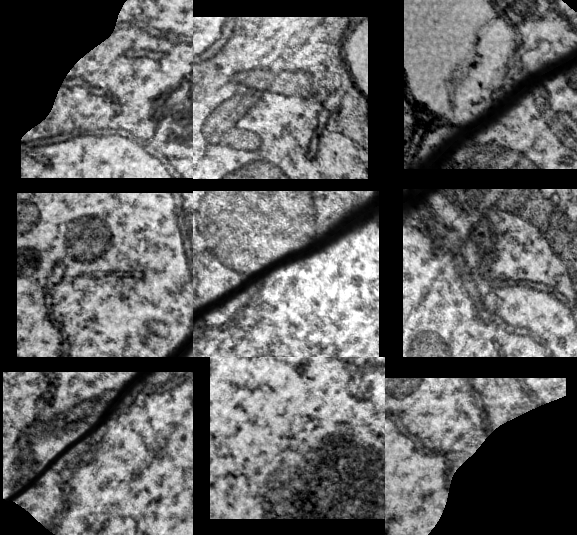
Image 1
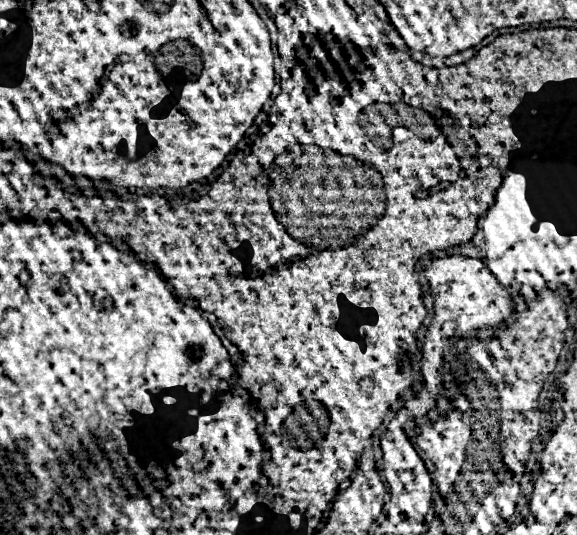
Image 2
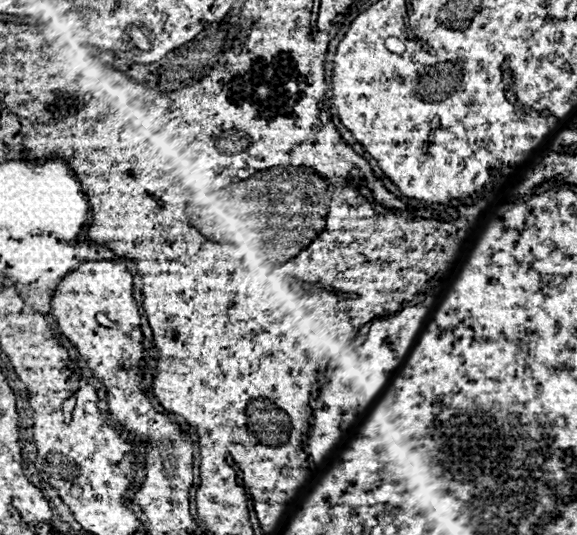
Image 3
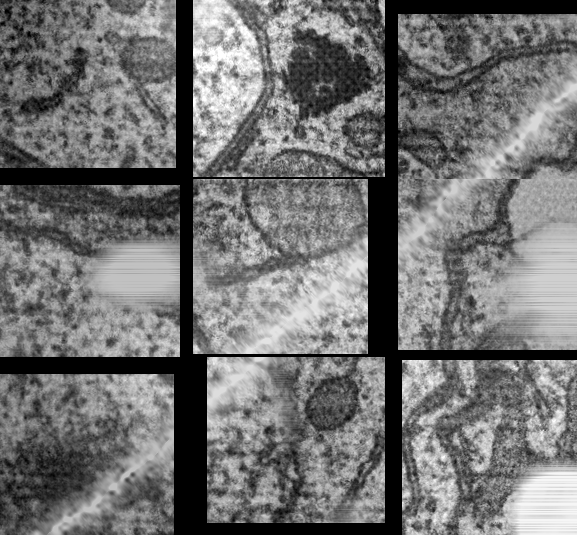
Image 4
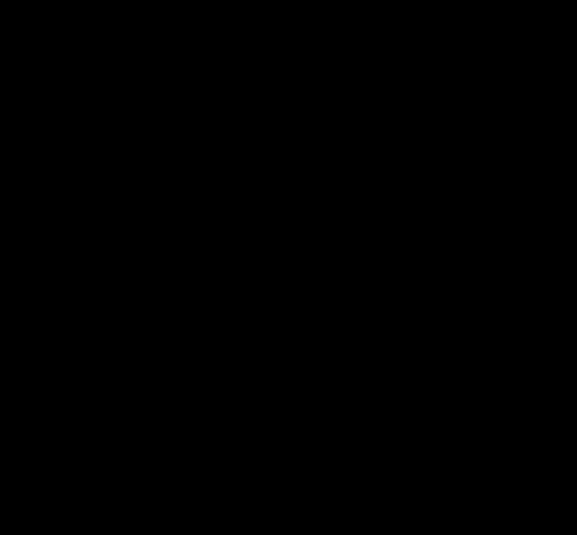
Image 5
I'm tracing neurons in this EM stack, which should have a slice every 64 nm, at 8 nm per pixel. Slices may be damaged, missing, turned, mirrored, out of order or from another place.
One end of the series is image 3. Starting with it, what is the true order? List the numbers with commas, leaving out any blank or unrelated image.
3, 4, 2, 1

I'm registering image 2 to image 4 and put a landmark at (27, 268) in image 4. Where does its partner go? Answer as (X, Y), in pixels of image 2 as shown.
(49, 253)

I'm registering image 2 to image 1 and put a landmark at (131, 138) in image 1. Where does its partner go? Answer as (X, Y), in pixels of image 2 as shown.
(275, 39)

